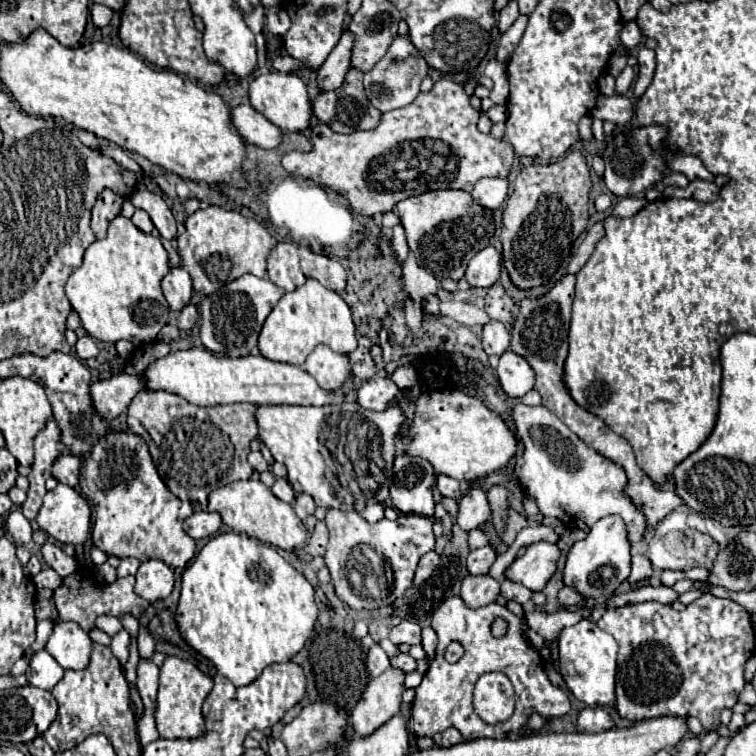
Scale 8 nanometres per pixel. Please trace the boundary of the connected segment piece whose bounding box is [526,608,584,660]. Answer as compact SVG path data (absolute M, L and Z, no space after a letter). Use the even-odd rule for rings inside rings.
M560 608L554 614L544 614L544 612L528 612L526 614L526 622L532 630L536 630L542 638L544 638L544 648L542 648L542 656L544 660L550 660L550 644L552 640L558 638L560 630L564 626L572 626L578 620L582 620L584 616L580 612L570 612L566 608Z

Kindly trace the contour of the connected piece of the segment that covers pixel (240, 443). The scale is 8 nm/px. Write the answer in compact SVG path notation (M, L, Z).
M142 390L127 408L127 424L133 433L149 445L156 470L170 492L182 500L186 496L190 502L206 504L212 490L222 488L234 480L248 480L252 476L254 470L248 466L246 456L250 454L250 440L258 434L254 408L256 406L252 404L200 408L176 394L162 390Z

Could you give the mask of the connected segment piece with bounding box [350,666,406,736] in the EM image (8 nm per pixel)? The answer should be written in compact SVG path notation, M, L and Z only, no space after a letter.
M390 666L386 672L372 678L350 714L354 732L358 736L368 736L396 716L404 690L404 672L398 668Z

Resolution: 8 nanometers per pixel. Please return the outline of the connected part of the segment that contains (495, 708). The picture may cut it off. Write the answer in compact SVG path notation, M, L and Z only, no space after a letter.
M500 672L482 674L474 688L474 708L486 724L510 718L514 714L514 690L508 676Z

